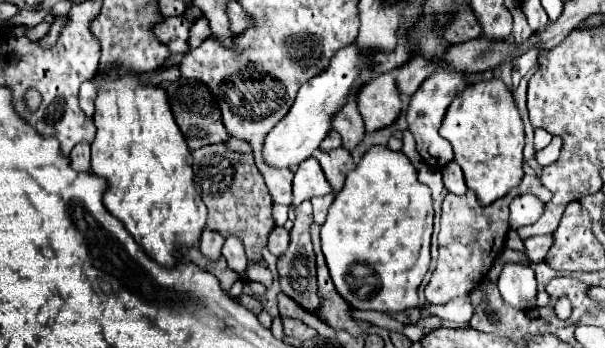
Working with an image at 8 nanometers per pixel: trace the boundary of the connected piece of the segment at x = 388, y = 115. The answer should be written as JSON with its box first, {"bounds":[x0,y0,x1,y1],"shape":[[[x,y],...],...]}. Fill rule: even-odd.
{"bounds":[357,71,403,131],"shape":[[[395,71],[375,77],[359,91],[357,97],[357,107],[367,131],[379,131],[393,125],[403,111],[395,83]]]}

